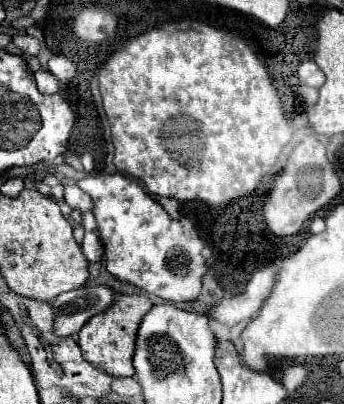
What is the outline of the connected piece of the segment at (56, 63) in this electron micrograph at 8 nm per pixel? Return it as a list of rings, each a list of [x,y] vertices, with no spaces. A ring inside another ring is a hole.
[[[55,55],[49,61],[49,71],[59,79],[59,81],[69,81],[75,75],[75,63],[65,57],[65,55]]]

